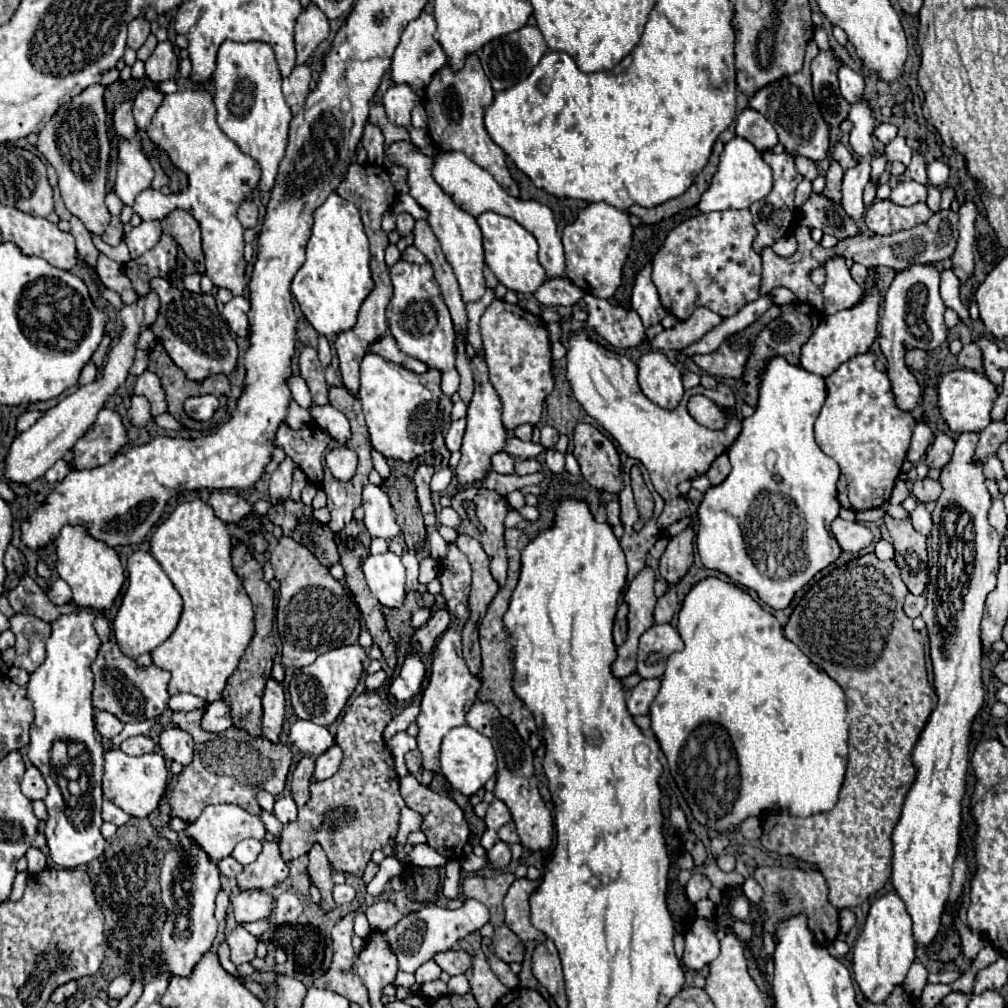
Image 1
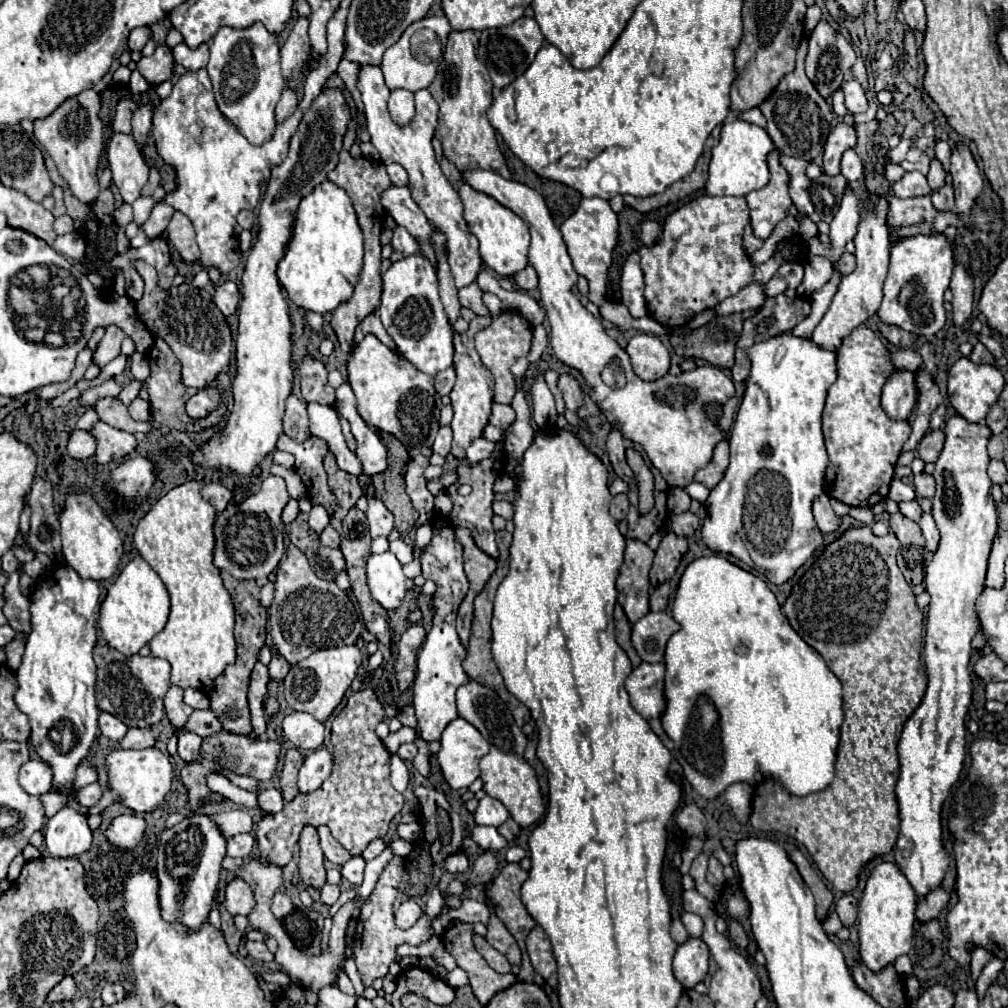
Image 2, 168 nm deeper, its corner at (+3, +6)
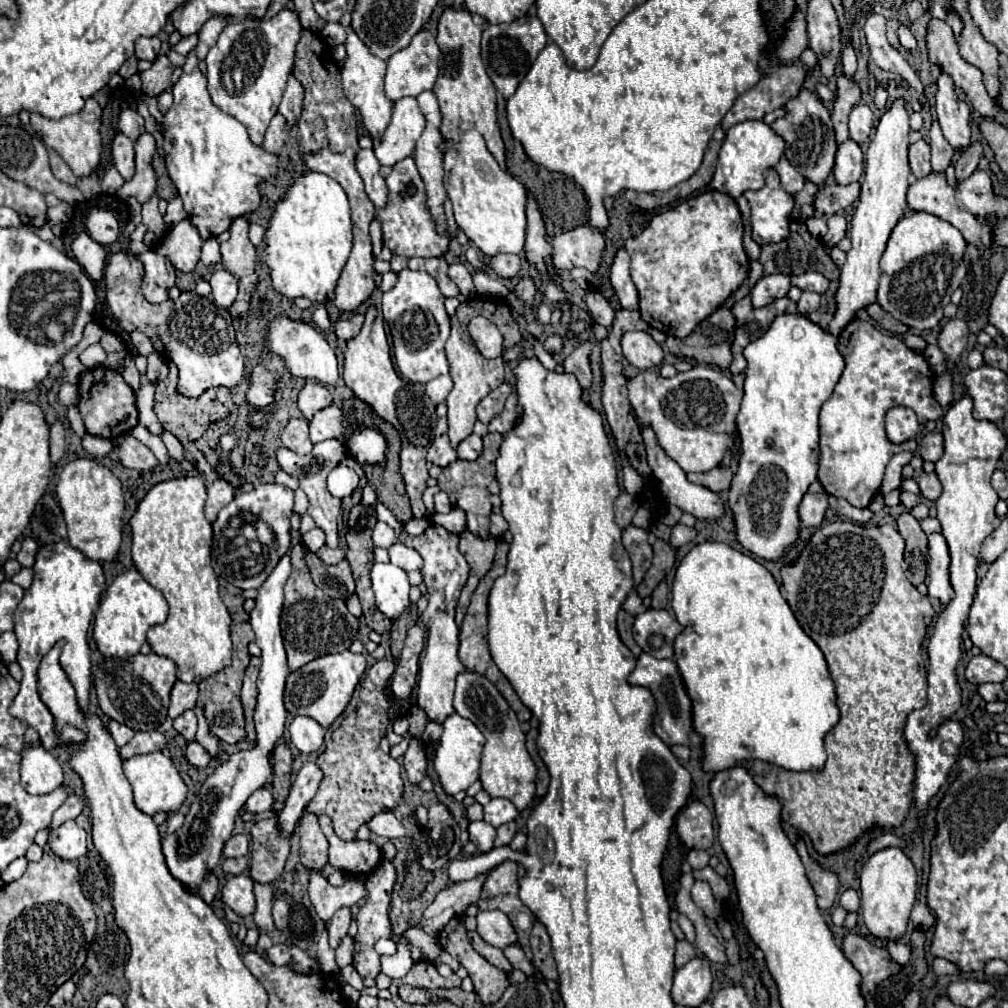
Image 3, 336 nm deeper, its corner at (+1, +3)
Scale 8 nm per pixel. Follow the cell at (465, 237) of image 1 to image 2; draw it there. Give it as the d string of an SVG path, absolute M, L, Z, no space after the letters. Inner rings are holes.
M361 66L357 74L357 90L361 92L361 100L365 104L365 124L371 134L371 144L379 150L381 160L391 160L401 164L409 172L409 188L415 196L415 202L425 212L427 220L435 224L435 228L443 228L443 234L447 236L447 258L451 264L451 272L455 278L455 286L463 288L475 282L477 272L481 270L481 256L479 256L479 242L469 232L467 222L463 220L463 204L459 200L459 194L455 192L455 186L447 182L443 176L435 152L431 148L431 134L435 134L437 120L439 120L439 104L429 94L429 90L415 92L415 106L417 114L409 126L397 126L387 112L387 98L389 90L383 82L383 74L379 66Z

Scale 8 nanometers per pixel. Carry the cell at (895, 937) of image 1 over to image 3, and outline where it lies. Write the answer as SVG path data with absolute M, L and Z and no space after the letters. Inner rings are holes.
M885 847L869 857L861 869L861 913L869 933L883 941L901 939L907 931L911 907L917 901L915 867L903 849Z

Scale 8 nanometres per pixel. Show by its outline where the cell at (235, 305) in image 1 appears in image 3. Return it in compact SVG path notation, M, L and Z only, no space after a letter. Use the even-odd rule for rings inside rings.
M225 269L215 271L215 273L211 275L211 279L209 279L209 285L211 285L211 289L213 289L211 295L213 295L213 299L215 299L215 303L217 303L219 307L229 309L229 307L235 303L239 283L237 283L237 279L235 279L229 271L225 271Z

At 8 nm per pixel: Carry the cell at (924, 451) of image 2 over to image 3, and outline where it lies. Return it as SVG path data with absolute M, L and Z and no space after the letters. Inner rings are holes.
M939 429L927 433L921 443L919 443L919 453L923 457L923 461L939 461L939 457L943 455L943 433Z

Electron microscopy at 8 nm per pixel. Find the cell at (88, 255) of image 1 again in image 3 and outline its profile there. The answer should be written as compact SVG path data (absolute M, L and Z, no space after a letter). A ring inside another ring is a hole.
M51 149L49 151L49 159L51 159L51 171L53 171L53 175L59 179L59 181L63 181L63 183L67 183L67 185L75 185L75 175L71 173L71 169L61 161L61 157Z

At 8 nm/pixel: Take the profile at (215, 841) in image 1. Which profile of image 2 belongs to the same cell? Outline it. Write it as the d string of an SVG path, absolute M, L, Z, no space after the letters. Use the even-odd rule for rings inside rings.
M231 810L231 812L221 812L221 814L213 814L213 820L219 824L219 828L223 828L223 834L235 836L239 832L251 832L253 828L253 820L245 810Z

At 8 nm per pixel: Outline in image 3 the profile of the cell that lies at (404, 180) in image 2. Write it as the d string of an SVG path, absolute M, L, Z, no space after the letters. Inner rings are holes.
M413 157L403 159L385 179L389 187L389 205L377 211L377 219L383 223L383 245L395 255L405 257L443 257L449 247L449 239L435 233L435 225L425 207L425 189L415 167Z

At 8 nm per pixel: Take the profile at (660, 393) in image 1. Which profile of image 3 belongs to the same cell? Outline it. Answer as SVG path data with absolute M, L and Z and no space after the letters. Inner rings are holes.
M631 331L623 335L623 355L637 369L651 369L663 363L661 345L645 331Z

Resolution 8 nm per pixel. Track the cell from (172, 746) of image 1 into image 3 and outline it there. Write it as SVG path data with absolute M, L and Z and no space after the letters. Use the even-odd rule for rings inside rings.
M191 741L191 743L187 745L185 757L187 757L187 761L189 761L193 767L197 767L197 769L207 769L209 763L211 763L209 751L207 751L203 745L199 745L197 741Z

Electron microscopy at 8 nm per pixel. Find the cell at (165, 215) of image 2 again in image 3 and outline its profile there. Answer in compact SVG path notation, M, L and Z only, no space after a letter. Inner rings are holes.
M177 197L177 199L173 199L173 201L169 201L167 211L165 211L165 215L163 215L165 225L167 225L167 227L171 227L173 223L183 221L185 217L187 217L187 213L185 213L185 209L183 209L183 201L181 201L179 197Z

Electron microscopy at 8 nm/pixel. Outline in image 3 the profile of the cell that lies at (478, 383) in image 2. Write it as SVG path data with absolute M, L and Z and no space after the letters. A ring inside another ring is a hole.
M473 299L471 303L459 305L455 315L451 317L451 337L447 339L447 359L449 359L449 369L451 369L451 377L453 377L453 389L447 395L447 407L449 407L449 439L451 439L451 447L457 447L457 443L461 443L461 439L469 437L473 433L473 425L477 421L477 405L479 401L493 389L497 389L503 383L503 375L505 375L505 367L501 359L485 359L475 343L469 339L467 333L467 325L473 317L483 315L489 321L501 321L501 331L505 333L507 341L519 341L521 333L519 327L511 315L511 309L507 305L505 299Z

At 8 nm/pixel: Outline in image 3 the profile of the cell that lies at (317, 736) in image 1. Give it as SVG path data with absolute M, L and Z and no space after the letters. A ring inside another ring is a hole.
M295 717L289 725L289 737L291 737L291 743L301 753L307 755L321 749L325 729L311 717Z

